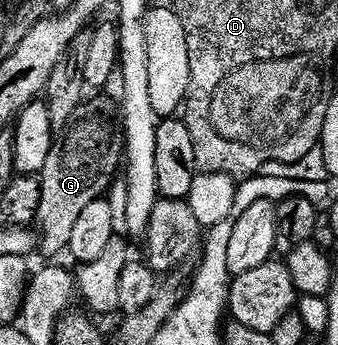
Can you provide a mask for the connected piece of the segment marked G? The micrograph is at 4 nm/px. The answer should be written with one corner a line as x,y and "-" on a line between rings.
87,100
72,115
66,129
55,136
52,151
48,151
48,163
44,163
40,174
42,191
36,225
42,228
40,249
50,259
69,250
72,230
80,214
88,203
99,200
115,184
114,176
117,173
119,176
123,168
124,137
115,113
115,106
113,109
106,101

